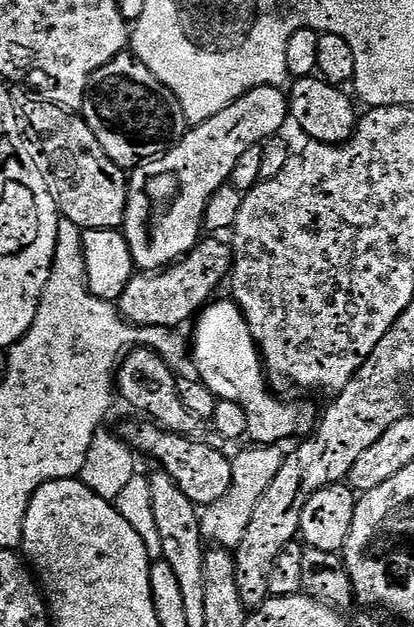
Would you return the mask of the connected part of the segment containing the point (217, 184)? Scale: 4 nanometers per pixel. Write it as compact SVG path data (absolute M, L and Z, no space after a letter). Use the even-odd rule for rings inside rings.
M258 87L221 109L221 113L209 117L209 121L194 124L165 154L134 168L127 180L127 204L121 230L136 268L143 273L161 271L193 250L204 230L203 214L209 205L209 197L213 197L213 193L230 180L233 167L243 153L254 146L266 144L266 139L273 138L288 123L288 92L283 87Z

